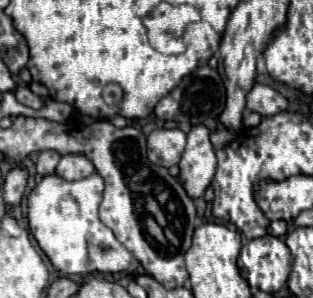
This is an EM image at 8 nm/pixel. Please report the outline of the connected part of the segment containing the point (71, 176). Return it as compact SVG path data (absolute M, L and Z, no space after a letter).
M64 155L56 167L56 173L62 177L62 179L68 179L68 181L76 181L76 179L84 179L88 175L92 175L96 169L92 165L92 161L86 157L86 155Z

